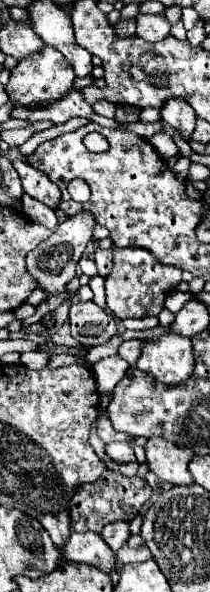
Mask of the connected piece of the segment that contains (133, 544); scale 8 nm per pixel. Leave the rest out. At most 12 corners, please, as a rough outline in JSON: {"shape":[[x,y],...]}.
{"shape":[[139,534],[117,552],[119,564],[135,564],[151,558]]}

